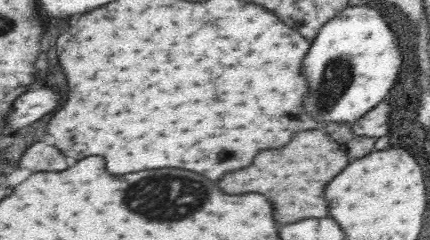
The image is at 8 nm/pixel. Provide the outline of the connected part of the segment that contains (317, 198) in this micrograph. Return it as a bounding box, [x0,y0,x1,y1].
[220,130,348,224]

